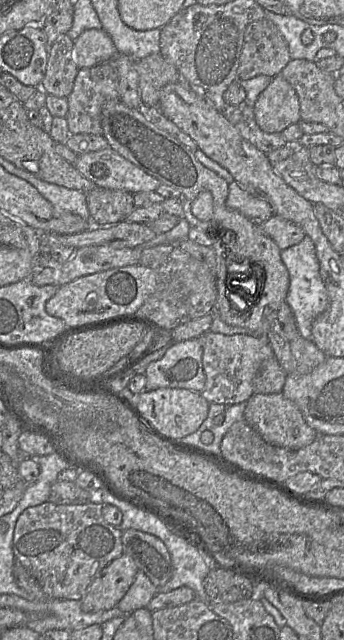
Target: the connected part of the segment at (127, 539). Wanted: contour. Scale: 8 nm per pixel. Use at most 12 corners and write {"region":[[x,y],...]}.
{"region":[[121,535],[123,552],[160,588],[171,578],[170,553],[158,537]]}

